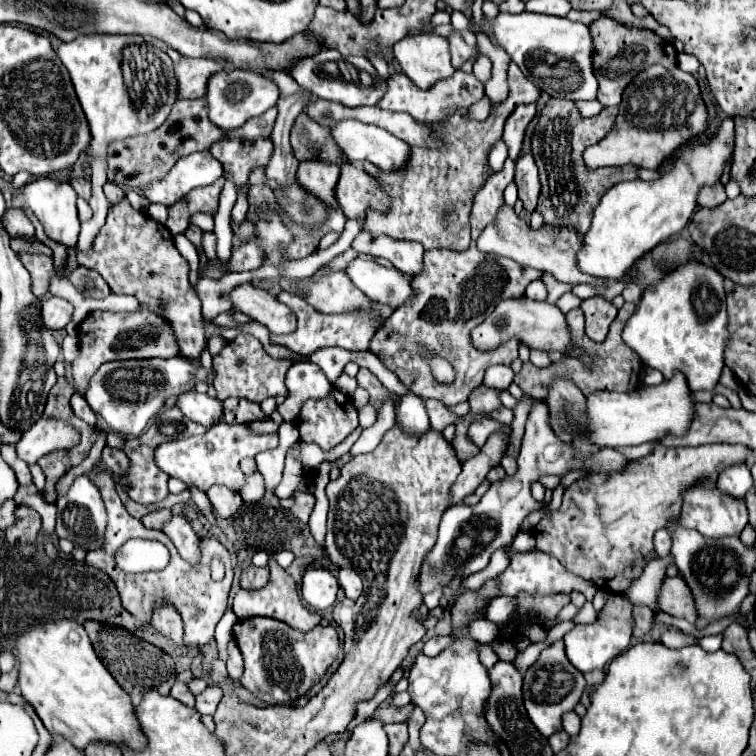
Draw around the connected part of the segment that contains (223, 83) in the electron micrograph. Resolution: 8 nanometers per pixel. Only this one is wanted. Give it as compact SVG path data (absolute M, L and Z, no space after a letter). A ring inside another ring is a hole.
M222 70L210 78L206 100L210 104L210 120L222 130L232 130L240 128L246 120L260 116L268 108L276 106L278 96L280 90L276 90L276 84L268 82L266 78L260 78L260 74L252 74L248 70Z

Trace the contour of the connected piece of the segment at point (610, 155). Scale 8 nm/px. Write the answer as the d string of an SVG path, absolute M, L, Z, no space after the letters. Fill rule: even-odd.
M656 64L656 66L640 72L630 82L630 86L624 90L620 112L618 112L618 118L616 118L612 132L604 140L600 140L598 144L592 144L588 150L584 150L584 162L588 168L594 168L594 170L604 168L604 166L624 166L624 164L634 164L638 168L658 170L666 158L670 158L682 144L704 134L706 128L708 128L708 110L706 110L706 104L700 96L700 88L698 88L696 78L680 68L666 70L664 66Z

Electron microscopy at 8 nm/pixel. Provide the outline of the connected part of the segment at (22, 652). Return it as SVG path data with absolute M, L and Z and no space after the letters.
M58 620L30 626L18 638L16 652L20 694L36 708L36 714L54 736L66 738L78 750L86 750L92 742L144 750L148 740L140 730L130 696L104 668L80 624Z

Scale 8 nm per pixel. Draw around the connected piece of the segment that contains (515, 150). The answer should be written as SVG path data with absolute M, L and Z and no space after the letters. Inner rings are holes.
M520 104L520 106L516 106L516 110L506 120L504 142L508 146L508 154L512 160L516 160L520 156L524 130L530 124L530 120L534 118L534 114L536 114L536 104Z

